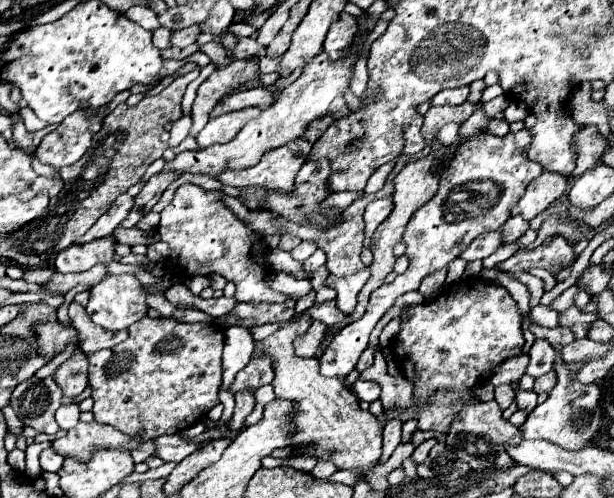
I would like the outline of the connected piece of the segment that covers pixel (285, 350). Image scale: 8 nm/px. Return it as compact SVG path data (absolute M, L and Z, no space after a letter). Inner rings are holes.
M302 315L296 321L286 323L270 337L258 341L260 349L268 353L274 367L274 393L280 399L292 399L298 403L298 413L294 417L294 425L298 425L298 433L292 435L292 447L300 447L308 443L304 455L316 455L318 459L326 459L336 463L338 469L362 469L362 481L368 469L378 465L380 447L382 447L382 425L370 413L362 411L354 391L340 377L324 377L320 375L318 359L302 359L294 353L294 337L304 333L306 327L314 319L310 315Z

